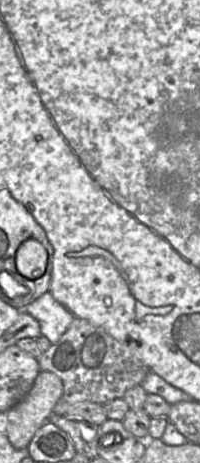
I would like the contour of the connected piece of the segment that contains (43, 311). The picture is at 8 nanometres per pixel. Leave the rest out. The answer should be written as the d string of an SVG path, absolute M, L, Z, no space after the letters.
M49 291L18 310L28 313L39 322L41 334L47 337L52 345L59 341L75 318Z

